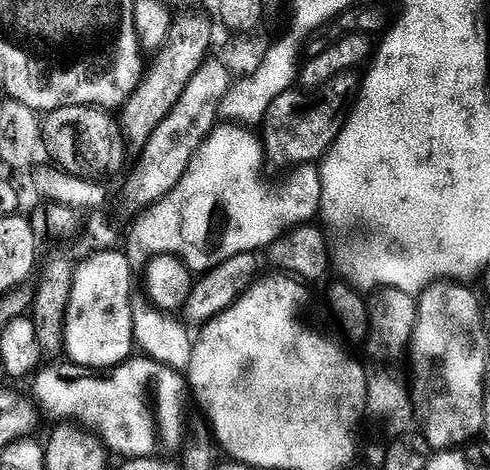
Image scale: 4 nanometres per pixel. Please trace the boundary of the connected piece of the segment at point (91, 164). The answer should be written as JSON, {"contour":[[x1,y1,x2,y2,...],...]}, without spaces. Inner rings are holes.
{"contour":[[67,106,48,113,43,120,43,142,57,159,60,171,86,178,124,173,125,159,131,156,118,117,104,107]]}

